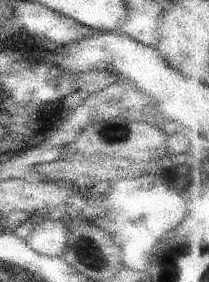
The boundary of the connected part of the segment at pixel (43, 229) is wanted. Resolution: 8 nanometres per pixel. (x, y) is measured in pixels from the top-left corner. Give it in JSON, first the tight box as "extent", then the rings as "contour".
{"extent":[25,220,71,257],"contour":[[[37,220],[34,231],[25,240],[37,253],[61,257],[71,248],[69,228],[61,222]]]}

